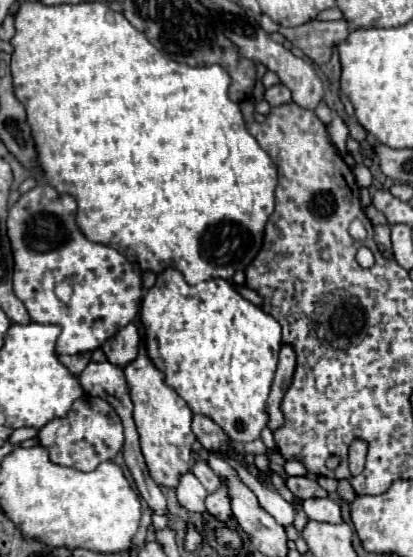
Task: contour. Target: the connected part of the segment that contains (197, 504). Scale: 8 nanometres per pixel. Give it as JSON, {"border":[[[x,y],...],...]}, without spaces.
{"border":[[[193,473],[181,475],[175,491],[177,491],[177,501],[181,507],[185,507],[187,511],[197,511],[203,517],[209,517],[209,511],[205,507],[205,497],[209,493],[203,489],[203,485],[199,483],[199,479]]]}

